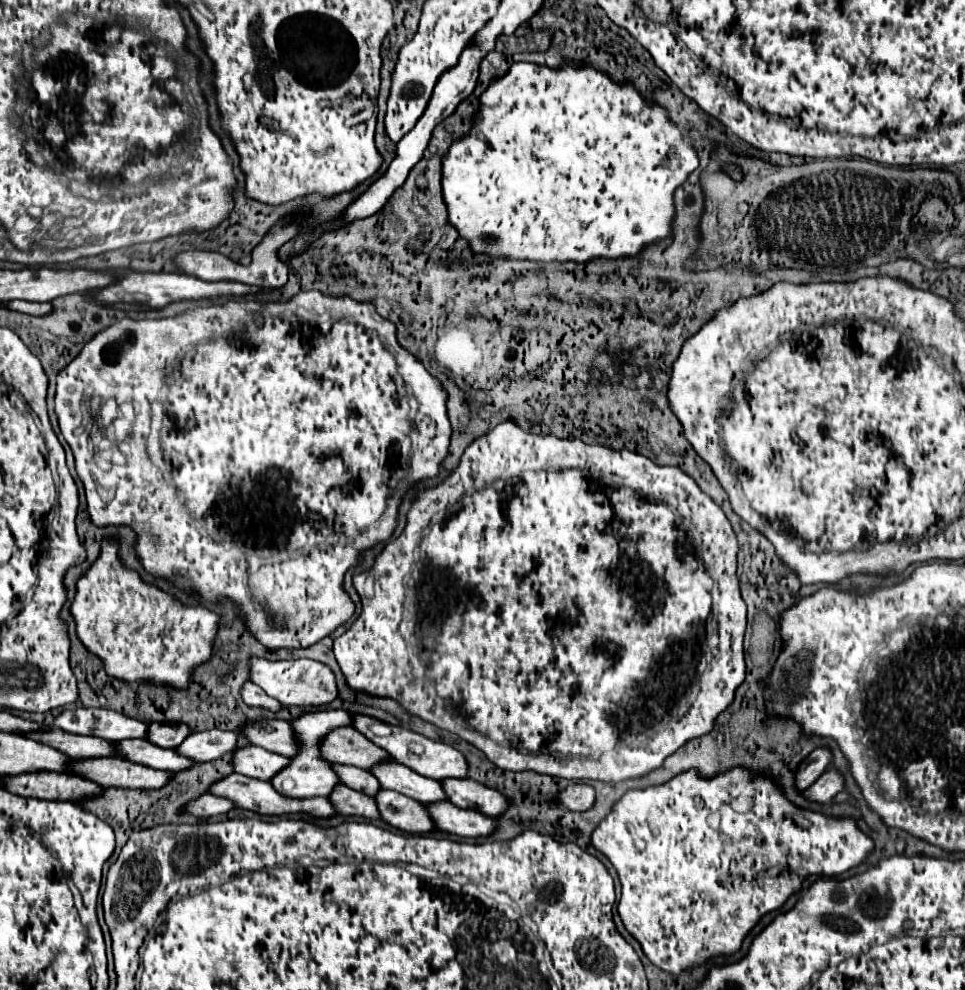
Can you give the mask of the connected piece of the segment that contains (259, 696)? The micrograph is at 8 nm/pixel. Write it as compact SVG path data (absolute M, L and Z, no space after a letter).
M248 682L246 686L242 686L242 700L244 700L248 706L268 708L268 710L272 710L272 712L276 712L276 710L282 708L274 698L262 694L262 690L258 690L258 686L254 686L252 682Z

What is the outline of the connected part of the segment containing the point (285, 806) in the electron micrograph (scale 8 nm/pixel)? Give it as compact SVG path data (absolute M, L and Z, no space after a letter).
M228 774L224 776L222 780L214 782L208 790L210 794L214 796L222 796L226 800L230 800L234 806L238 808L244 808L244 810L252 810L252 812L258 812L258 814L294 814L294 812L310 812L314 816L320 816L320 818L328 818L328 816L334 816L336 810L332 808L332 804L328 802L328 798L306 798L306 800L296 800L296 798L286 798L282 794L278 794L270 782L258 782L256 778L246 778L244 774Z

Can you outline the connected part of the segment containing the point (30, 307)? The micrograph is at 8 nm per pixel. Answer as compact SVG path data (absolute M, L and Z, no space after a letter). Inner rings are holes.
M14 300L14 302L8 302L6 304L10 310L18 310L18 312L24 312L24 314L34 314L34 316L42 316L42 314L48 314L50 312L50 302L44 302L44 304L38 304L38 302L24 302L24 300Z

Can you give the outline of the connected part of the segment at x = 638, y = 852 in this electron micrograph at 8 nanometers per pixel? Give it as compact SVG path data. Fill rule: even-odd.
M740 766L738 768L730 768L714 778L704 778L700 776L698 770L686 770L686 774L678 774L674 776L670 782L662 784L662 786L648 786L648 788L630 788L614 806L612 806L612 812L608 812L600 824L594 828L592 832L592 846L602 852L610 862L612 866L616 868L618 872L618 878L620 878L620 884L622 884L622 896L620 896L620 902L618 902L618 914L624 922L624 928L640 942L644 954L648 956L648 960L662 968L664 972L668 974L684 974L686 970L690 968L696 968L696 966L702 966L706 964L710 958L716 958L716 956L728 956L728 954L736 954L740 948L742 948L742 942L744 938L750 934L750 930L760 922L760 918L772 910L778 910L792 894L800 892L802 890L802 882L808 878L808 876L838 876L854 866L860 866L872 852L874 852L874 840L864 834L856 820L852 816L844 816L844 818L838 818L838 816L826 816L822 812L812 812L812 810L804 810L804 808L798 808L796 804L792 804L786 796L784 796L784 790L780 784L774 782L774 778L746 778L746 770L742 770ZM736 798L748 798L752 804L752 808L748 812L736 812L732 808L732 802Z

